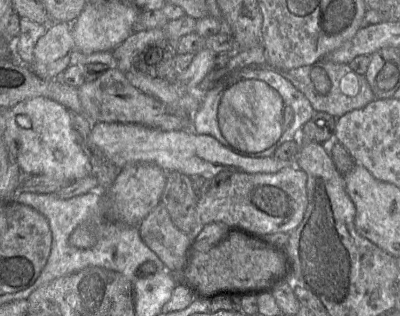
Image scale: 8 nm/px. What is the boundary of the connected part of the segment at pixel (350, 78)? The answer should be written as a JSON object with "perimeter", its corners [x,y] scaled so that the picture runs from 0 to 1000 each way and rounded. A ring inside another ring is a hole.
{"perimeter":[[[800,187],[778,206],[695,228],[770,313],[788,351],[748,418],[750,453],[823,459],[835,443],[843,373],[940,313],[913,237],[893,234],[870,203]]]}

